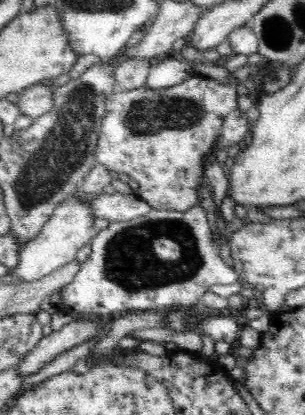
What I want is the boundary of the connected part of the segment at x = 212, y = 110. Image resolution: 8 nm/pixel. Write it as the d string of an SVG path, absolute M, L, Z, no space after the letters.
M192 76L187 78L178 84L177 86L170 86L169 88L140 88L133 89L130 91L116 89L112 94L107 97L105 101L106 112L100 120L100 134L98 134L98 144L96 144L96 159L98 164L103 165L106 169L113 171L114 173L126 174L138 182L137 196L144 202L150 205L152 209L168 209L169 211L184 212L189 208L192 208L199 202L199 197L197 196L197 188L204 177L203 171L205 168L205 159L209 153L215 148L217 138L220 136L220 130L222 130L222 125L225 116L234 110L238 109L237 98L234 88L223 85L216 80L208 79L207 77Z

